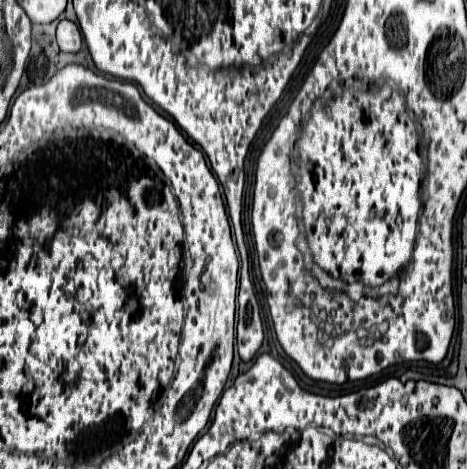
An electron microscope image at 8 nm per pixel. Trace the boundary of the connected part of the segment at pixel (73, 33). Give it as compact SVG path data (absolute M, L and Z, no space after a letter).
M62 20L58 24L56 38L58 38L58 46L62 52L78 52L82 48L82 32L70 20Z

